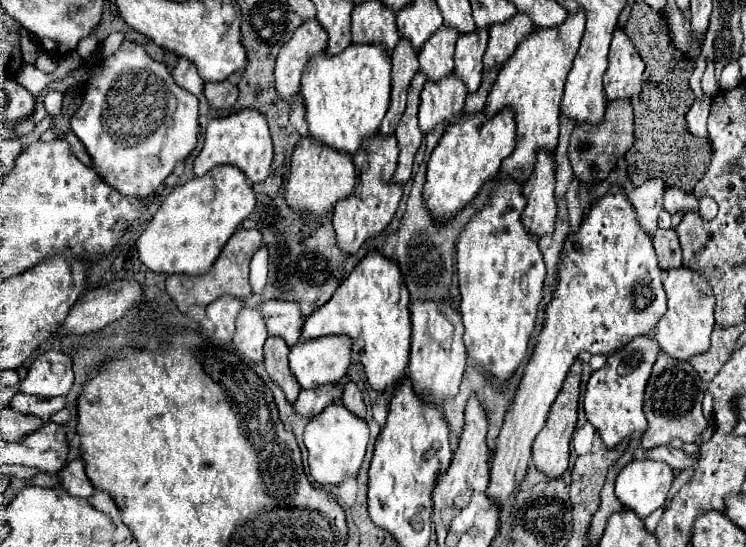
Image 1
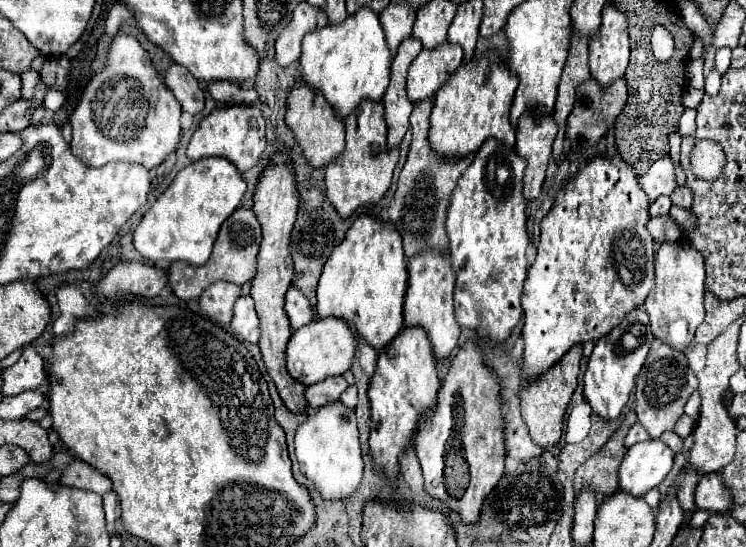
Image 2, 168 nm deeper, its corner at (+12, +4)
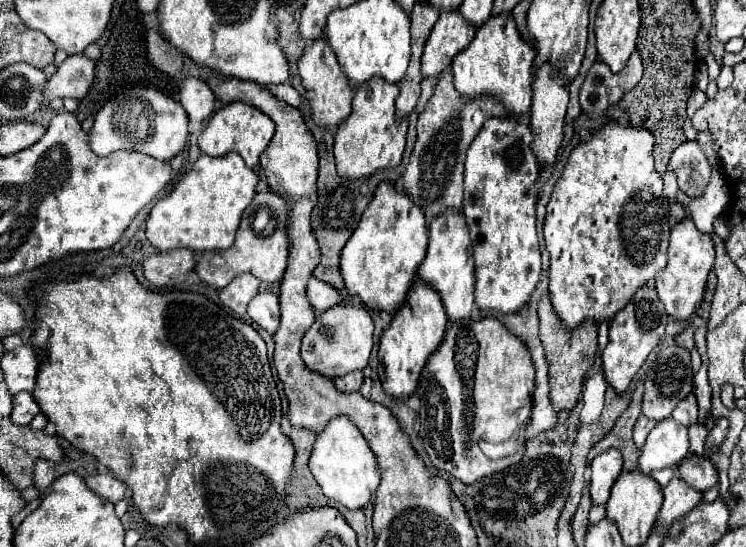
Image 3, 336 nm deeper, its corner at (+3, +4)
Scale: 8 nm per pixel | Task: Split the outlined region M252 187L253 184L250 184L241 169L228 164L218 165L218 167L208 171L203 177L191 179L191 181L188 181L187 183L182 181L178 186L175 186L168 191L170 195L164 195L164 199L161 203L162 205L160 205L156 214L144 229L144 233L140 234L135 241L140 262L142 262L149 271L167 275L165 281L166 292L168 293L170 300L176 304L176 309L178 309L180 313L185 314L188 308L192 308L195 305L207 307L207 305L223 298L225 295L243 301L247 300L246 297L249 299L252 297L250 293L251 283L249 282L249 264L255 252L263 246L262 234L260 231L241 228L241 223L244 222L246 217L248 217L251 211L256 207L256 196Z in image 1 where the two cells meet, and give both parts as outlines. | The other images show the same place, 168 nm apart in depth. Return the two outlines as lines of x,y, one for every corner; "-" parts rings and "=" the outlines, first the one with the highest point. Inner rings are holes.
225,164
218,165
203,177
191,179
187,183
182,181
178,186
171,188
168,191
170,195
164,195
162,205
144,229
144,233
140,234
135,241
140,262
149,271
167,276
173,274
202,275
207,273
214,261
220,256
220,252
228,239
234,235
237,229
241,228
241,223
256,207
256,196
252,187
253,184
250,184
241,169
=
239,228
222,248
220,256
212,267
202,275
173,274
165,281
166,292
170,300
176,304
176,309
185,314
188,308
195,305
207,307
210,303
228,295
246,301
251,295
249,282
249,264
255,252
263,246
262,234
258,230

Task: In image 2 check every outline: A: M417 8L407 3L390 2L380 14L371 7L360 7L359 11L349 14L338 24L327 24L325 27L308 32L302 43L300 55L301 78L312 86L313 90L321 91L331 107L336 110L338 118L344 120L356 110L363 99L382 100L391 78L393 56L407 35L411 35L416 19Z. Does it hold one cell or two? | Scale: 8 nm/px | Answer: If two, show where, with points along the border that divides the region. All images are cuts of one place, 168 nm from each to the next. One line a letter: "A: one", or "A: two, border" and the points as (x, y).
A: two, border (379, 14), (379, 22), (392, 56)

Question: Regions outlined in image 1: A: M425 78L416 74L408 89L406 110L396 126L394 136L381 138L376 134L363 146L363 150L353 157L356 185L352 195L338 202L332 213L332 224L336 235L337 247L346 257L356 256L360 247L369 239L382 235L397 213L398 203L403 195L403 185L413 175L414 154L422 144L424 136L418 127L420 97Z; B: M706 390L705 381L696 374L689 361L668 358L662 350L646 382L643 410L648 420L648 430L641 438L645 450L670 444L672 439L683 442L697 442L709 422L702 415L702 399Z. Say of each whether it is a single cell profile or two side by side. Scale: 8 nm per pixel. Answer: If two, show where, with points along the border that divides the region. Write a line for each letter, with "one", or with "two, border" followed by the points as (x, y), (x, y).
A: two, border (394, 135), (398, 154), (396, 167), (390, 181), (394, 185), (401, 186)
B: one

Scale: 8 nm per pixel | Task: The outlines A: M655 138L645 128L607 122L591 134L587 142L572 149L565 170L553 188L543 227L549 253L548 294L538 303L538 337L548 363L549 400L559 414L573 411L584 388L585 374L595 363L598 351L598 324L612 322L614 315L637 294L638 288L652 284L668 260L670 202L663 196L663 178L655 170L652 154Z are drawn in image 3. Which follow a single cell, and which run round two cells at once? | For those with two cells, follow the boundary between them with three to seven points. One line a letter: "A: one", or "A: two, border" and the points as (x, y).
A: two, border (547, 295), (552, 310), (566, 329), (574, 330), (587, 320), (597, 324)

